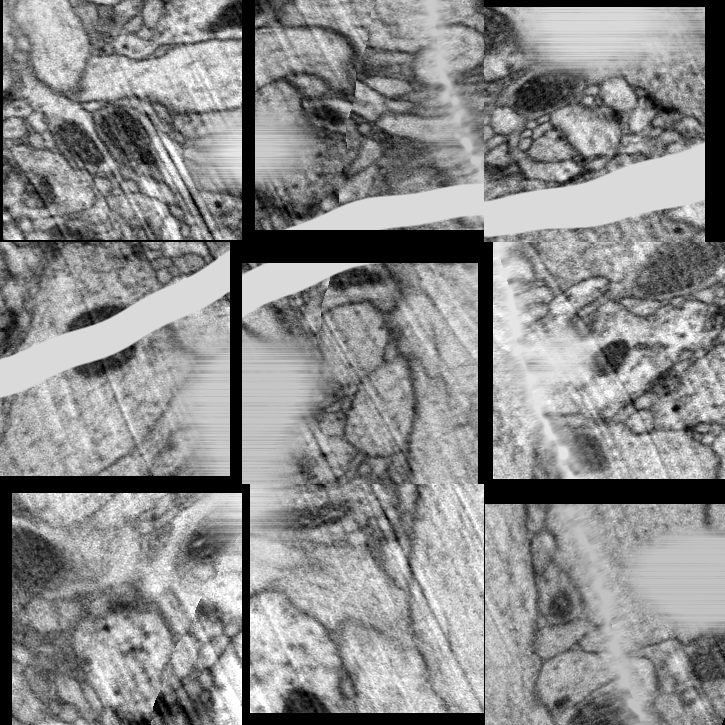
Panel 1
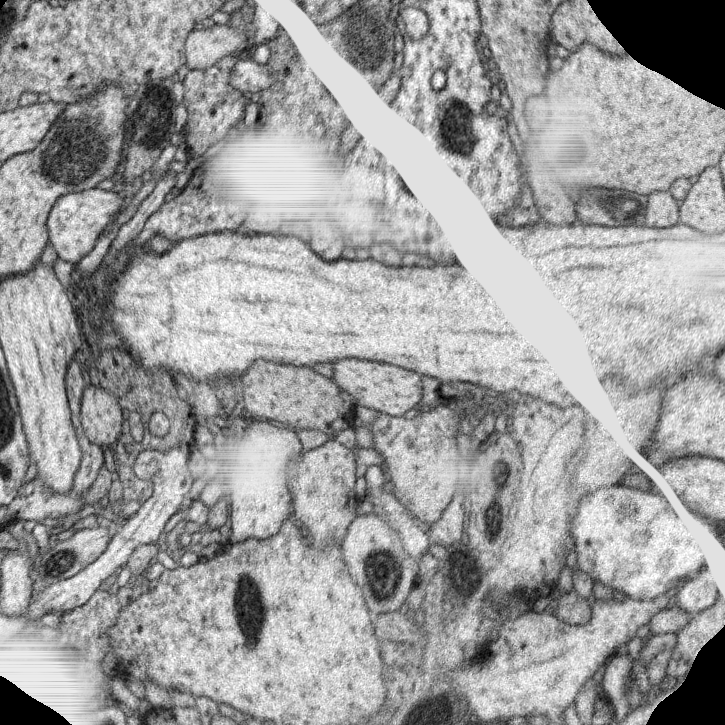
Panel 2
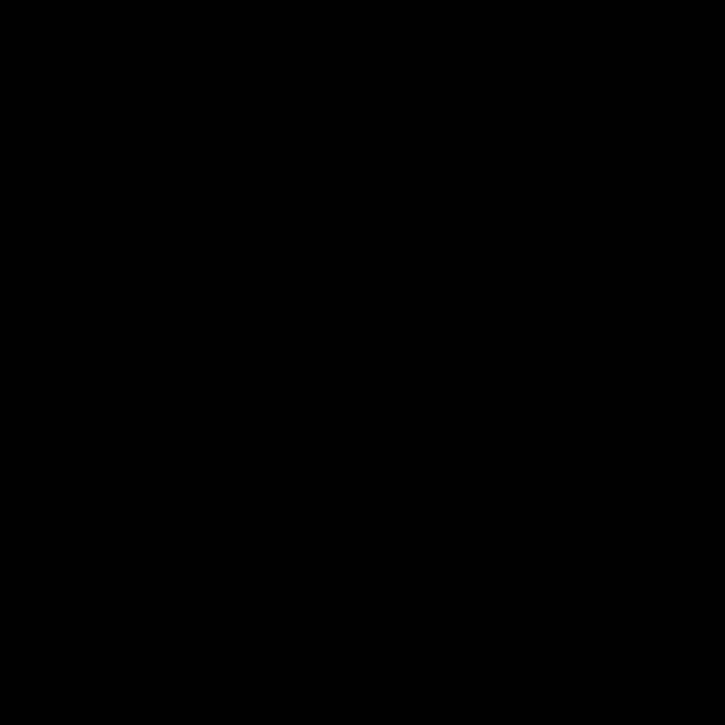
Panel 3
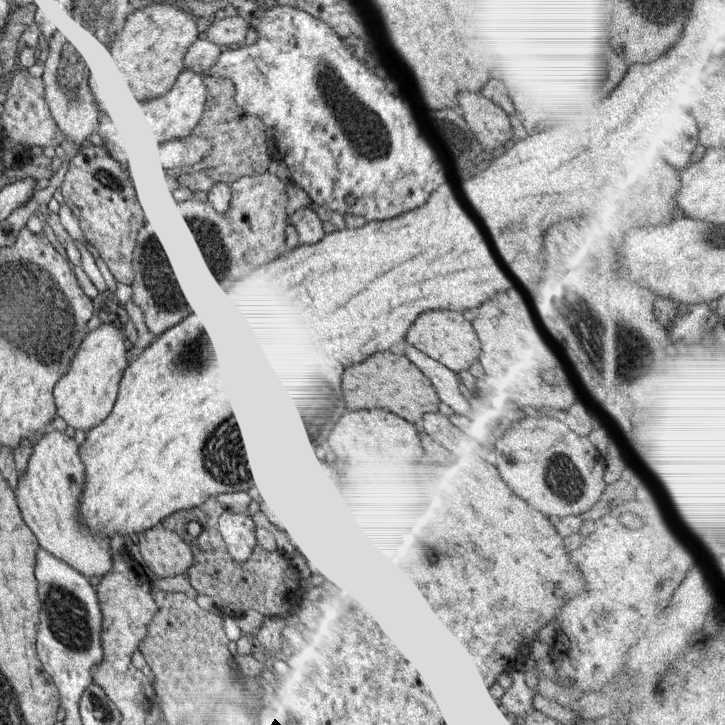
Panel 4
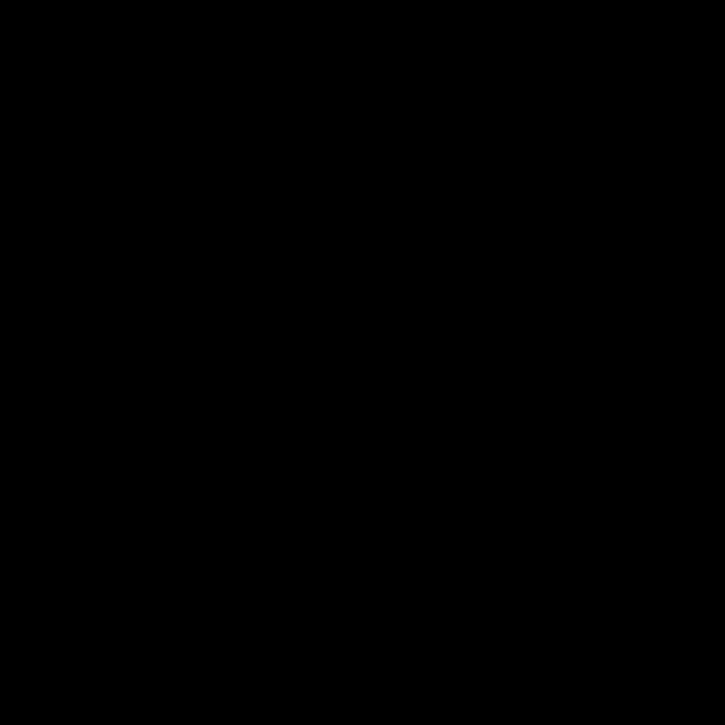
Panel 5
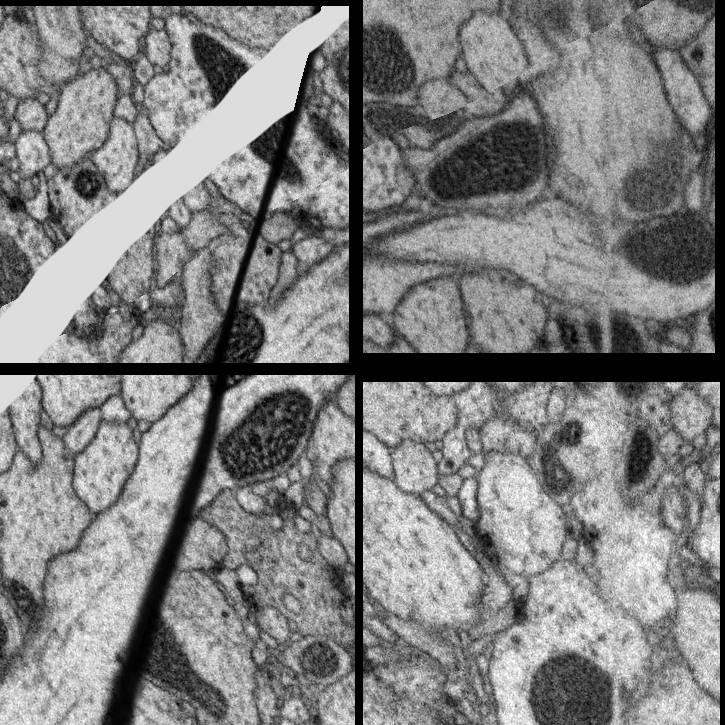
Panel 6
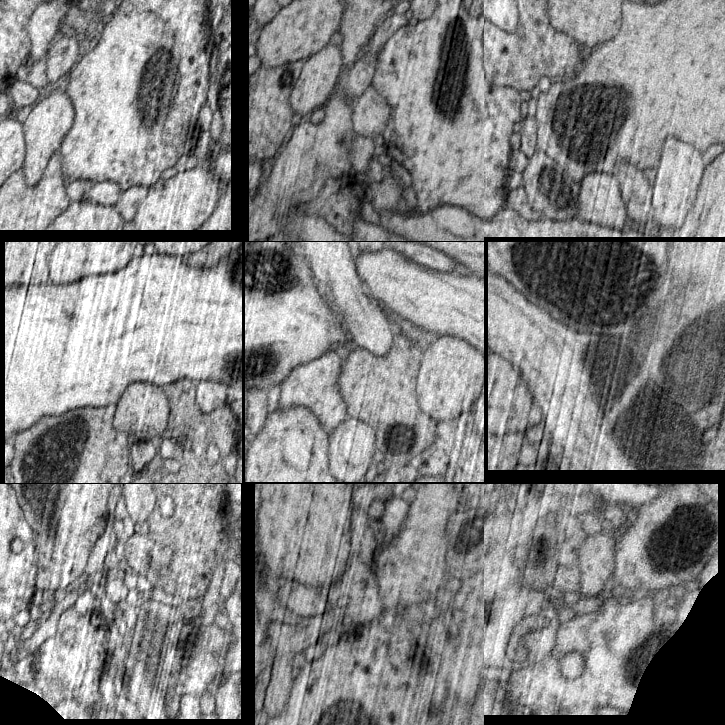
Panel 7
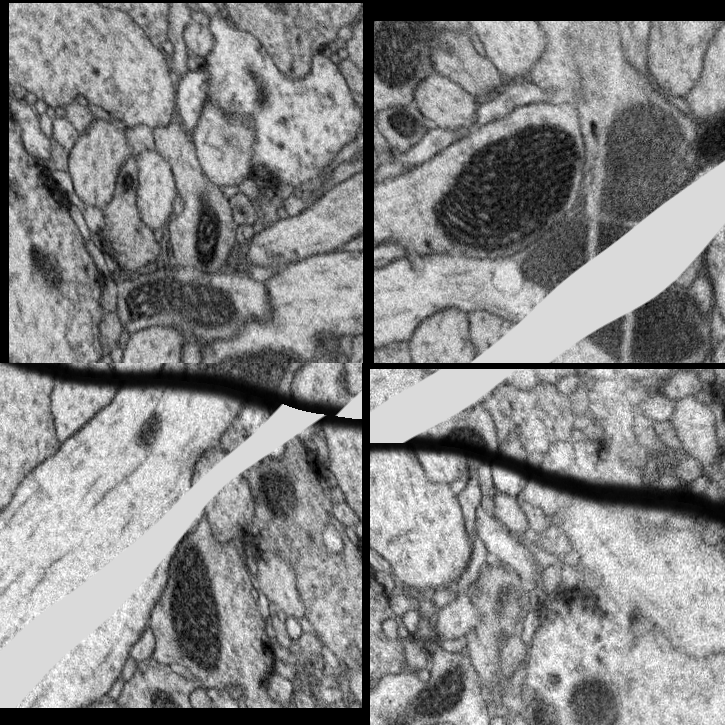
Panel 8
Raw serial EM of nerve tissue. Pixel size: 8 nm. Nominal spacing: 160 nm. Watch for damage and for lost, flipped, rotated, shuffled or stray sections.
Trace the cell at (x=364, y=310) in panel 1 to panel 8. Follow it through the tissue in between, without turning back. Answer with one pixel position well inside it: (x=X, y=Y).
(x=389, y=386)

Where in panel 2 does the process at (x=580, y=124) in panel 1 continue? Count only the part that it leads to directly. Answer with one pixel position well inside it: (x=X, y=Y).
(x=249, y=77)

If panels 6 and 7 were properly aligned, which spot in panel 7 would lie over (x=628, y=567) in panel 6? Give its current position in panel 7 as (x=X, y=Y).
(x=469, y=661)

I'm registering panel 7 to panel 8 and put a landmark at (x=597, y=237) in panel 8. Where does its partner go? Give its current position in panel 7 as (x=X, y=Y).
(x=642, y=384)

